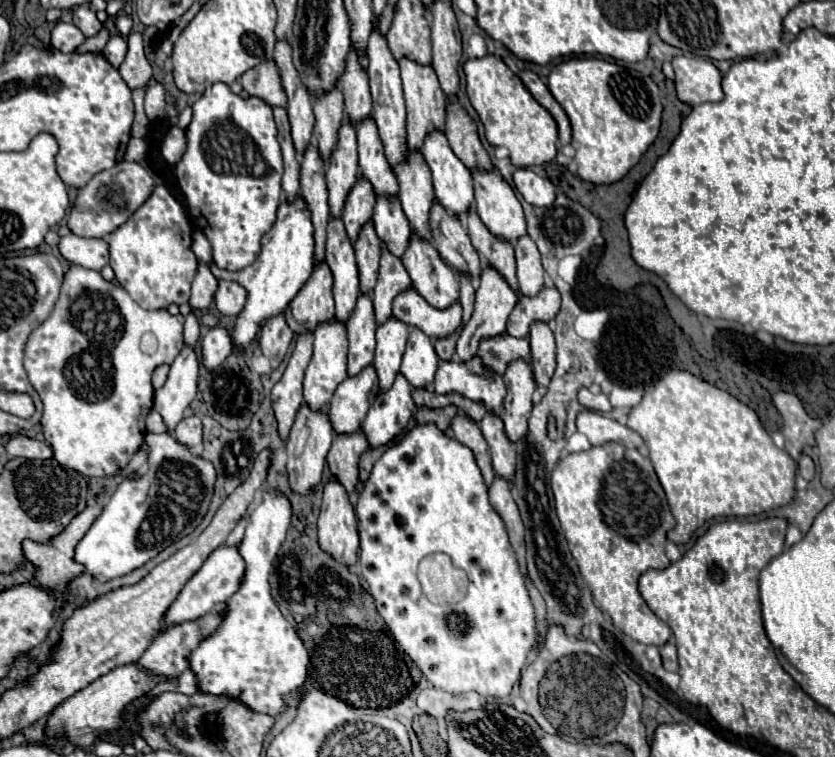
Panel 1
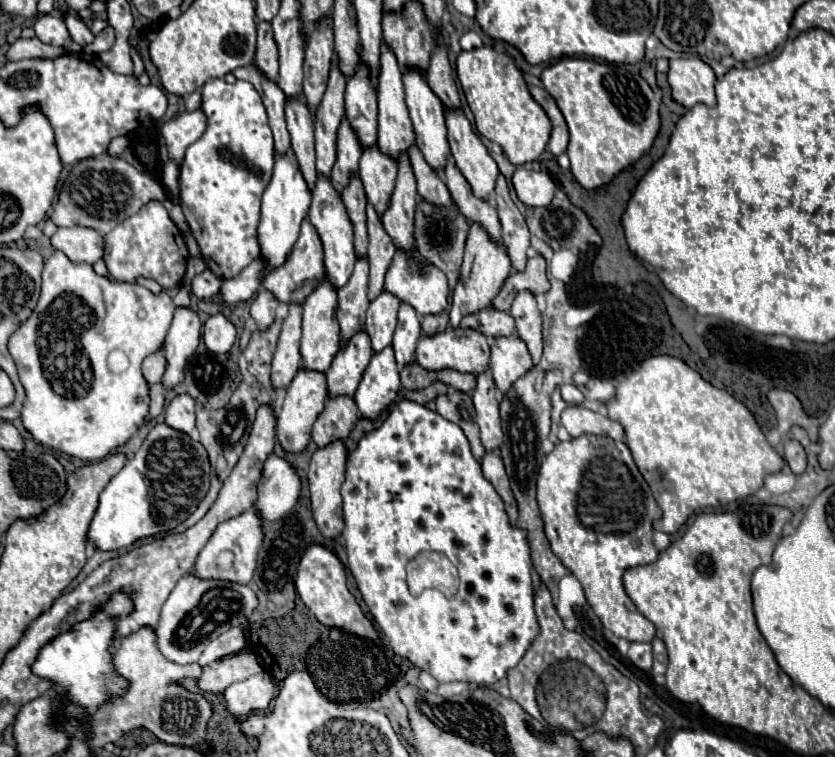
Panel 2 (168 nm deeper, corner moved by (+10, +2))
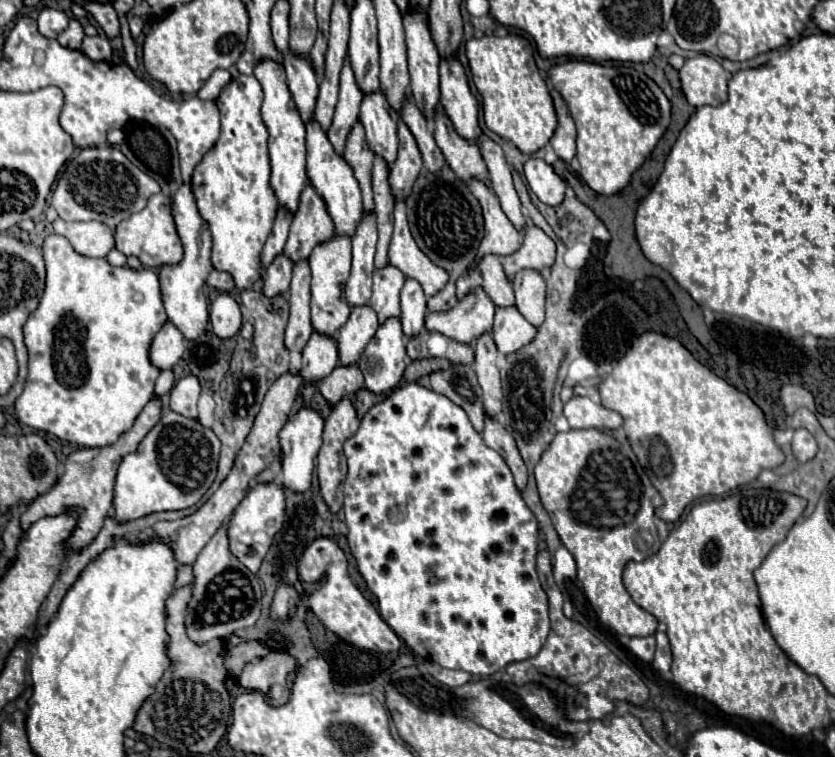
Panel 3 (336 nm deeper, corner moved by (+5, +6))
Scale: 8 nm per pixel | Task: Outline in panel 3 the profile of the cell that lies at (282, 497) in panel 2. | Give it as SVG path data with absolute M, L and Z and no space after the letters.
M302 406L292 420L286 422L286 426L280 430L280 448L282 448L282 486L290 492L306 492L312 482L312 470L314 470L314 458L322 446L322 428L324 420L310 410L308 406Z

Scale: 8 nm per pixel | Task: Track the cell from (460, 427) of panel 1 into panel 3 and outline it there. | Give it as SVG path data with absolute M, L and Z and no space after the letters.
M452 366L444 372L430 374L432 390L446 396L458 404L470 418L474 430L482 434L484 428L484 408L482 408L482 390L478 388L476 374L470 366Z

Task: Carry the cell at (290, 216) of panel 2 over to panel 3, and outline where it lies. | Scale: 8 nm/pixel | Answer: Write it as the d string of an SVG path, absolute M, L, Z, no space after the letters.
M260 62L254 68L254 76L258 78L262 90L264 90L264 104L262 104L262 118L268 126L270 138L268 138L268 150L272 160L272 176L270 186L274 190L274 196L278 200L278 208L286 208L294 216L298 210L298 200L302 196L302 188L306 188L306 130L298 116L298 112L290 106L290 92L286 86L284 68L276 62Z

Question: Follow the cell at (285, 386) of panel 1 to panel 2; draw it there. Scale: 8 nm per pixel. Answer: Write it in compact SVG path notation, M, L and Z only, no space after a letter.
M289 304L289 314L283 320L281 336L277 342L277 350L273 354L273 372L271 380L273 386L287 386L289 380L297 374L297 368L301 366L301 304Z

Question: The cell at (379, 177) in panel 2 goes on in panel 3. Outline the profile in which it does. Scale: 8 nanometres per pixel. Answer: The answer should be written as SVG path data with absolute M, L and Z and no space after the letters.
M374 92L370 96L364 96L362 108L360 108L360 122L366 130L366 142L368 148L386 160L388 168L394 166L394 156L398 152L398 116L388 106L382 92Z

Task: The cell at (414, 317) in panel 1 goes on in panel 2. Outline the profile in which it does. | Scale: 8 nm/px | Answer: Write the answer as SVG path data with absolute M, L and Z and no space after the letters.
M395 250L395 258L385 274L385 290L393 292L399 300L411 304L417 314L427 316L427 314L437 314L447 306L447 296L449 296L449 286L447 286L447 278L445 274L433 266L431 262L427 262L417 250Z

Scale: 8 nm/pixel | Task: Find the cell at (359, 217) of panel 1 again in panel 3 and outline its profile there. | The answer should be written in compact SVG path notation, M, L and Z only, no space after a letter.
M346 62L342 68L342 74L340 74L340 98L336 104L334 122L328 132L328 140L340 156L344 156L350 128L354 128L354 124L358 122L360 104L362 104L362 92L358 90L350 64Z

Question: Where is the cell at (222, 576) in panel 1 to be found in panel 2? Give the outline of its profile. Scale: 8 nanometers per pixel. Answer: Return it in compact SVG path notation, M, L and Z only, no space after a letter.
M253 508L217 526L207 546L201 550L193 572L197 572L197 576L201 578L219 578L249 584L257 566L257 554L261 550L261 544L263 544L263 520L259 512Z

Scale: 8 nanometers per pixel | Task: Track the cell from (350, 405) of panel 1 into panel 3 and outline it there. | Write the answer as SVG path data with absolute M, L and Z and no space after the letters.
M370 306L352 308L348 322L336 332L340 364L356 364L376 330L378 318Z

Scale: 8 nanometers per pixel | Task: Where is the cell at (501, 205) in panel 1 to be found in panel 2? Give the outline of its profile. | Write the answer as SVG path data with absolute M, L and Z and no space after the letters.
M445 108L445 126L447 126L447 140L449 140L449 146L451 146L451 154L455 158L455 164L459 166L463 176L469 180L475 196L479 196L483 200L491 200L495 180L497 180L497 174L499 174L495 160L489 156L485 144L473 132L473 128L471 128L471 124L469 124L469 120L467 120L467 116L461 108Z

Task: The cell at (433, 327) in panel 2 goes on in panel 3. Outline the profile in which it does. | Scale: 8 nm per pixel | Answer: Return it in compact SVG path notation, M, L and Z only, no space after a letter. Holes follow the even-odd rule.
M444 166L440 174L430 174L426 170L420 172L410 196L406 198L406 210L408 210L408 222L410 222L410 232L420 246L420 250L430 256L430 260L438 266L442 266L448 274L450 280L446 288L428 298L428 312L446 312L446 308L454 308L456 304L456 280L462 276L466 266L472 262L480 236L484 236L484 222L482 222L482 210L478 200L472 196L470 188L466 182L458 180L454 172ZM428 236L438 236L430 246L428 246Z

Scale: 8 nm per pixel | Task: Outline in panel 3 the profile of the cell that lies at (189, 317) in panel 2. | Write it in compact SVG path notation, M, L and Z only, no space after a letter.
M182 184L180 190L172 196L172 216L176 222L178 236L184 246L184 260L176 266L162 266L160 268L160 288L162 288L162 300L168 314L168 320L182 332L186 340L198 340L208 324L208 300L204 296L204 280L208 272L212 270L210 264L210 232L206 222L200 218L196 200L192 194L192 188L188 184Z

